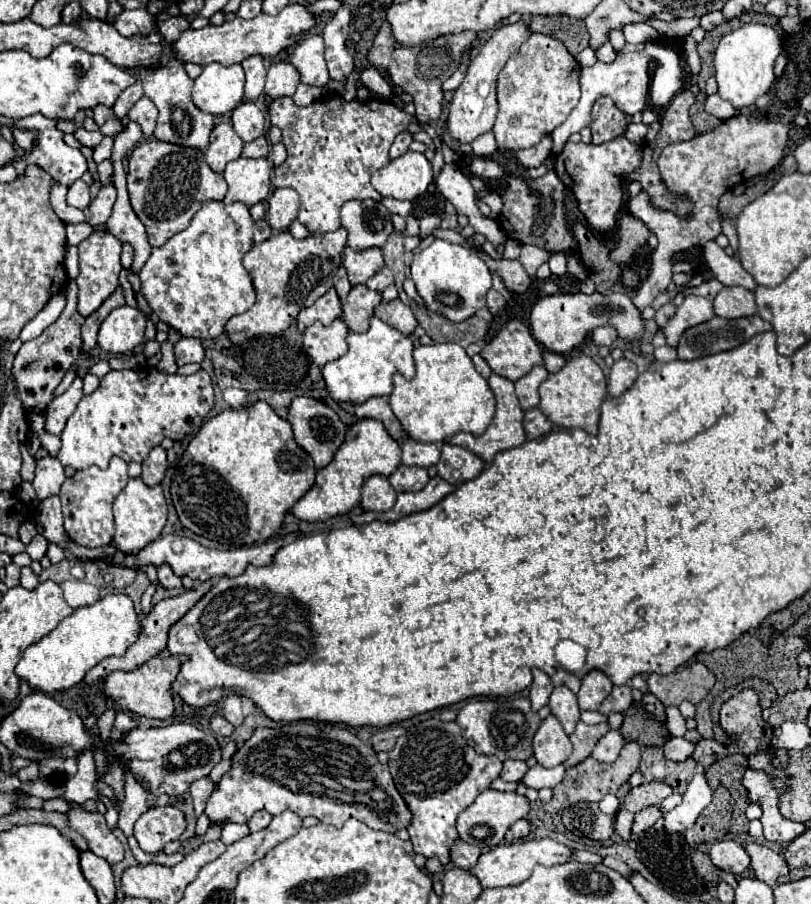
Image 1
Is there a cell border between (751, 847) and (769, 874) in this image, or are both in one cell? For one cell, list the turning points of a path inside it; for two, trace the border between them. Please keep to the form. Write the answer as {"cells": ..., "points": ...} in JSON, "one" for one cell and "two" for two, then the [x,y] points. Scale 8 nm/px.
{"cells":"one","points":[[765,861]]}

